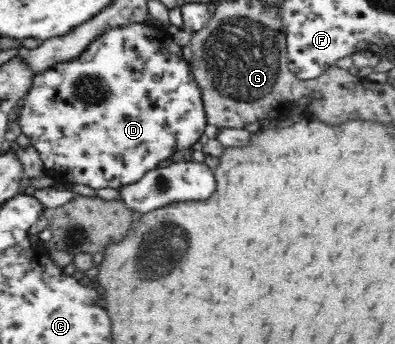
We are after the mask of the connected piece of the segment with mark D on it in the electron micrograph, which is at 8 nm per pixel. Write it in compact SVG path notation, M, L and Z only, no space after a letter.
M134 23L105 30L87 44L81 55L37 73L26 97L27 100L20 116L21 130L30 139L31 145L35 147L35 152L43 161L44 173L53 178L54 183L57 184L69 182L77 185L89 185L95 190L107 189L107 187L119 190L125 185L139 181L148 171L159 168L161 162L170 159L176 153L192 150L196 143L200 143L199 140L206 134L208 126L202 92L192 74L190 63L183 56L182 46L177 44L163 27L151 26L147 23Z

